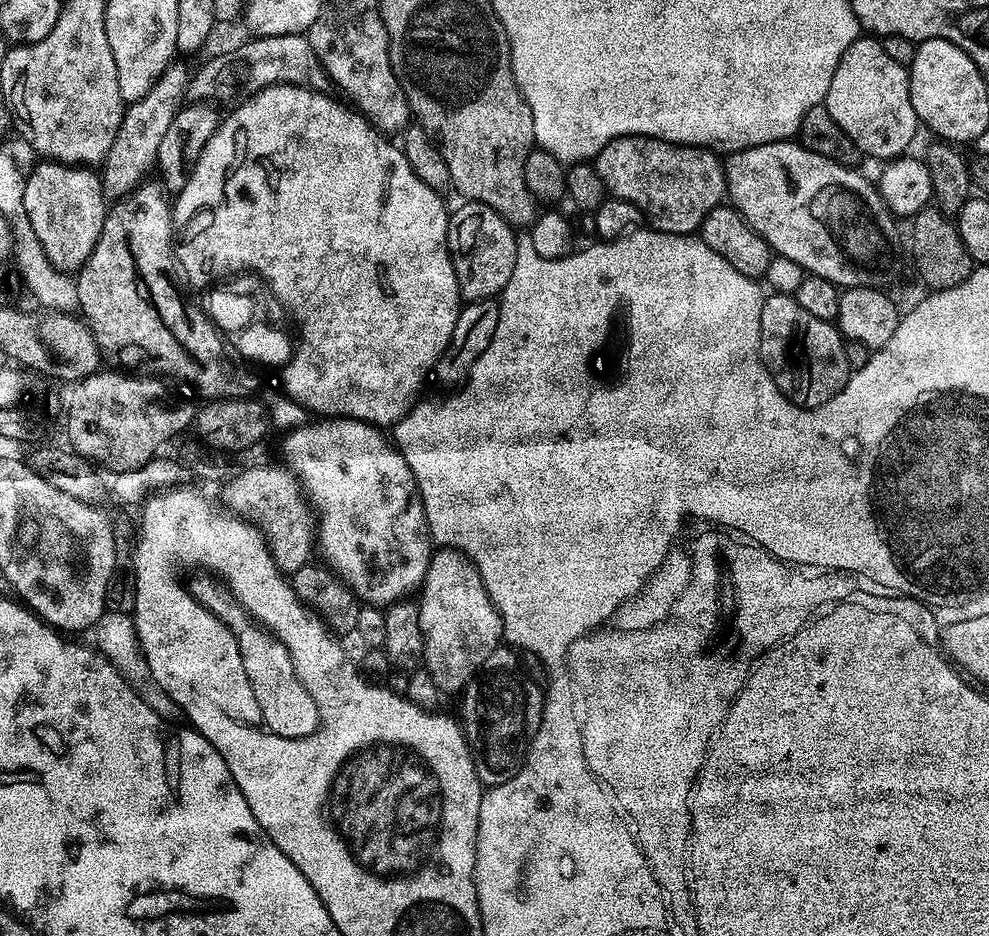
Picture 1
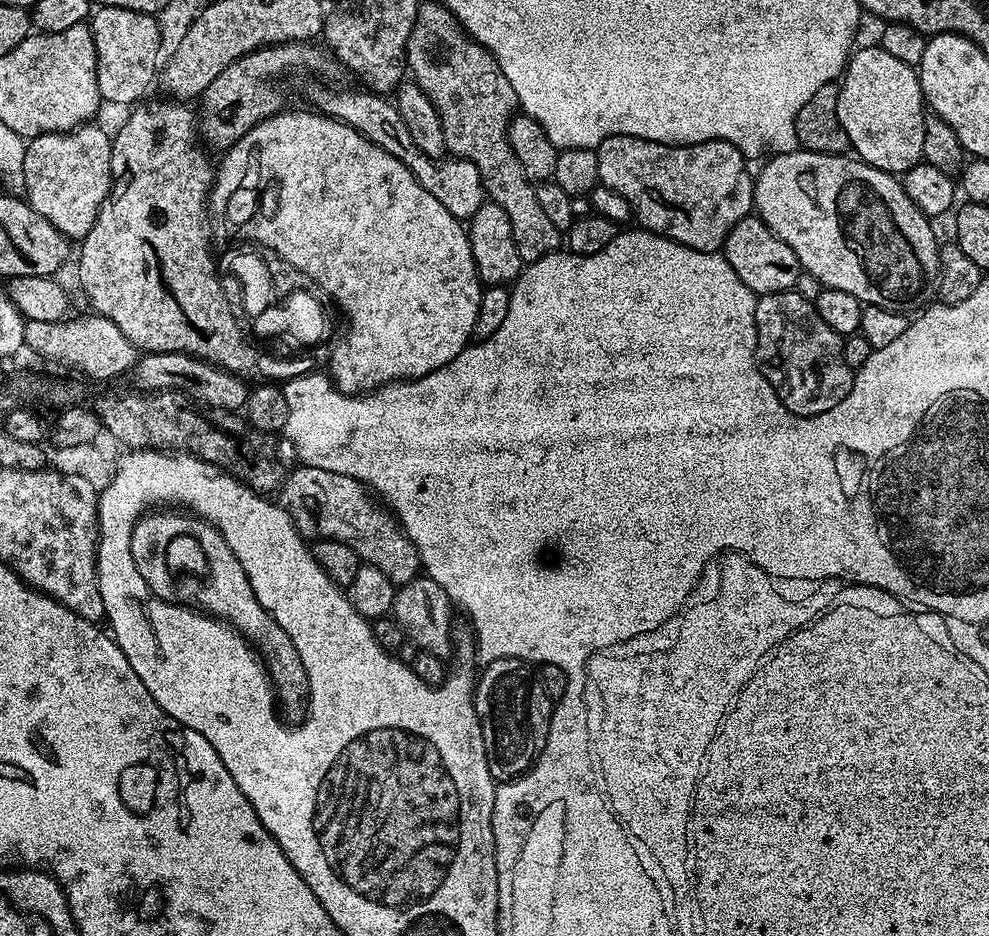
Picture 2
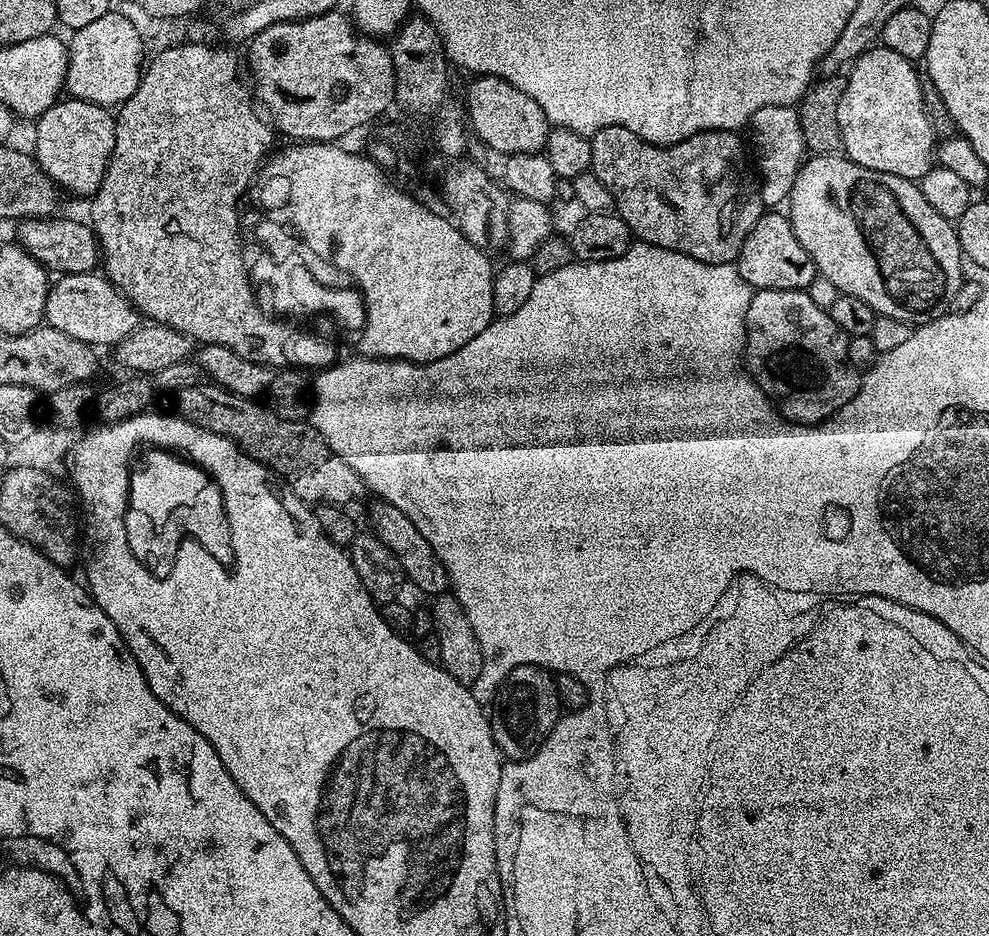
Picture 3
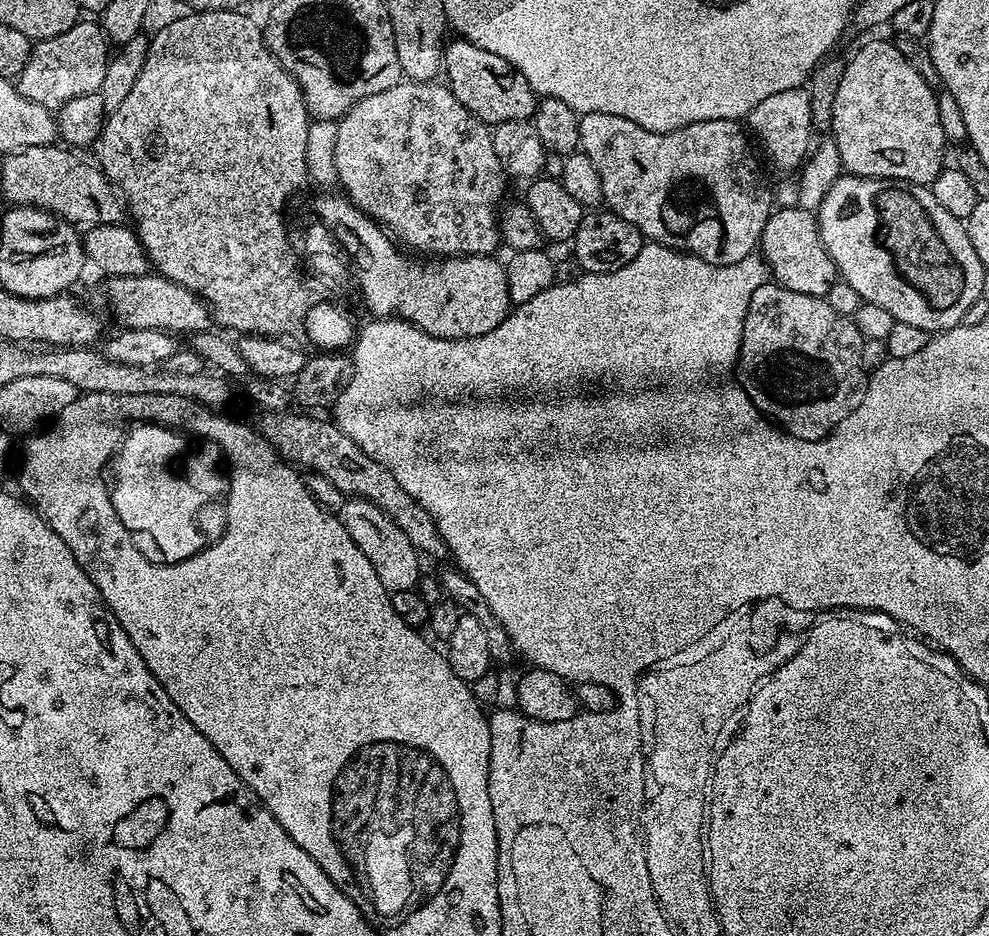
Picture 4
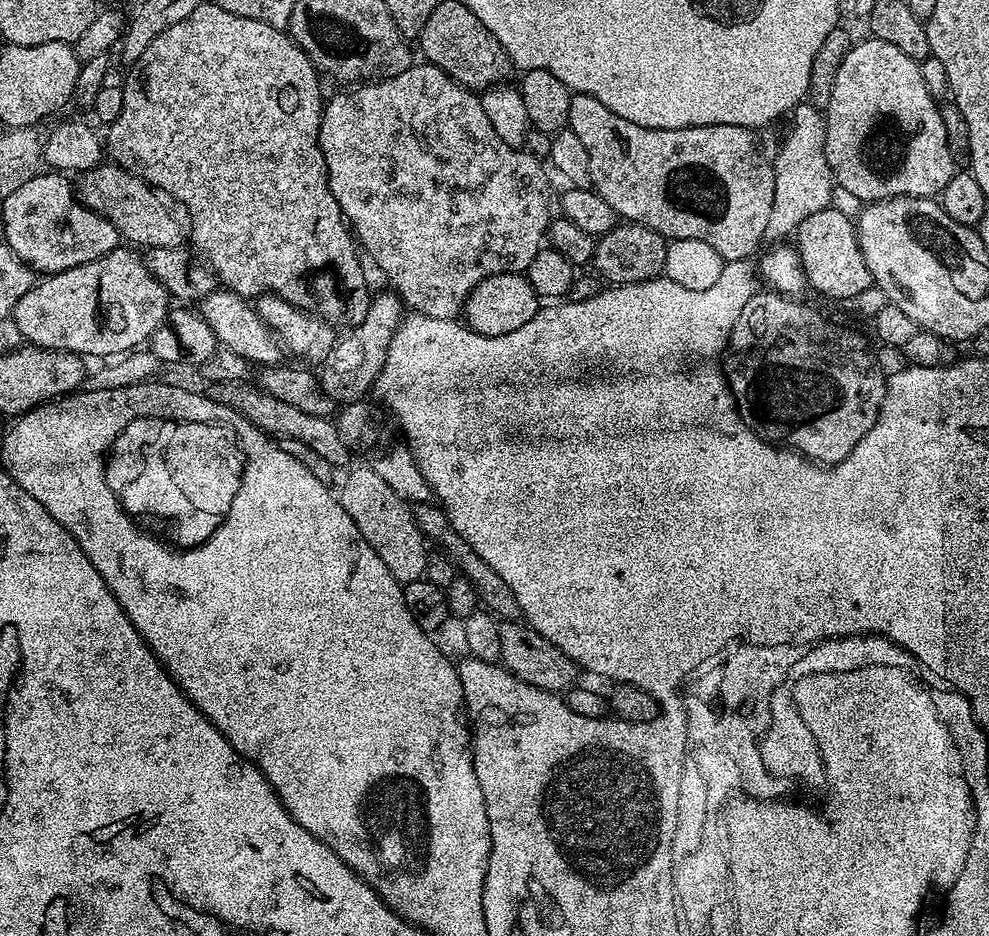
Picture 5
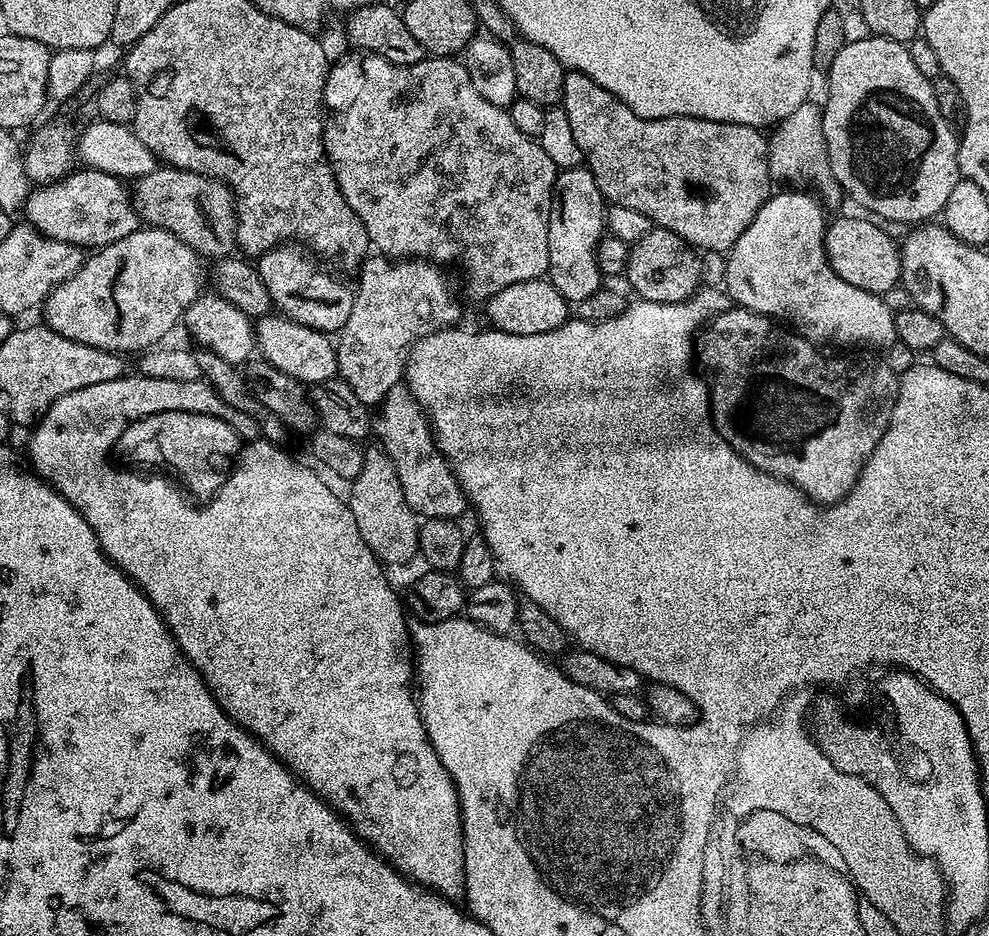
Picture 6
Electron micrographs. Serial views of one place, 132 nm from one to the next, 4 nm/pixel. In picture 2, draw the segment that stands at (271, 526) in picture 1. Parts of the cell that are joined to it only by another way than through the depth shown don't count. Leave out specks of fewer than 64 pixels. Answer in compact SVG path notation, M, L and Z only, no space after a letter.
M296 466L285 475L278 489L278 503L287 510L305 540L332 539L345 543L363 563L378 566L392 584L408 584L421 575L420 555L414 542L410 542L395 515L373 499L361 481L330 470Z

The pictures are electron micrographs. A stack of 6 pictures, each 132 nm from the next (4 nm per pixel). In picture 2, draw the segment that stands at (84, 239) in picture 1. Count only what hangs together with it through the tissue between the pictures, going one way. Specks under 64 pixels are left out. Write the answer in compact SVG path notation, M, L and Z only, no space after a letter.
M96 122L81 124L71 132L47 132L33 136L26 144L24 159L24 192L27 204L42 214L69 241L79 242L94 226L102 202L112 191L112 136L104 133Z

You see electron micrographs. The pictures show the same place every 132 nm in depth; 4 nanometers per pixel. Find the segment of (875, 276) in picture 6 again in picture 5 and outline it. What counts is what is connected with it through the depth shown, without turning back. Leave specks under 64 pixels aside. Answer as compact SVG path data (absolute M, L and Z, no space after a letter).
M829 206L806 218L795 230L794 247L800 256L800 265L809 289L813 288L832 300L850 302L862 294L862 290L873 287L866 258L862 258L853 217L848 217L842 209Z

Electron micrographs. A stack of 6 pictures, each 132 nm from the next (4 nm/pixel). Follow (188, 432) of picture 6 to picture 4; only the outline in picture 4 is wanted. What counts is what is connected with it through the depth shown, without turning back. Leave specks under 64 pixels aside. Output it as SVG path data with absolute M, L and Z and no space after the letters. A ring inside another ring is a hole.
M140 422L123 433L114 456L116 485L113 483L110 488L114 510L129 532L141 532L152 539L153 546L160 551L159 559L165 564L188 560L216 543L228 527L227 503L215 500L216 492L208 485L211 480L225 479L222 453L215 444L207 442L191 448L188 440L179 431ZM188 480L201 480L204 484L195 488Z

